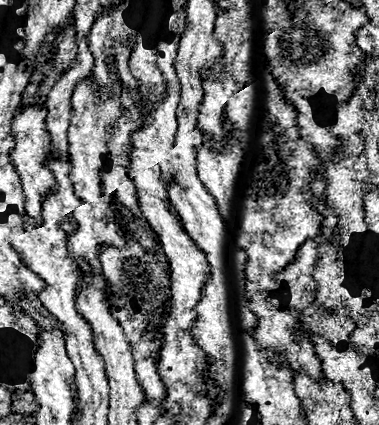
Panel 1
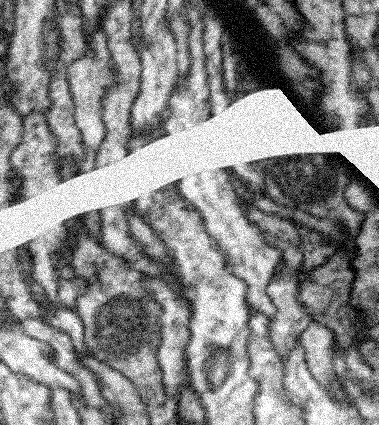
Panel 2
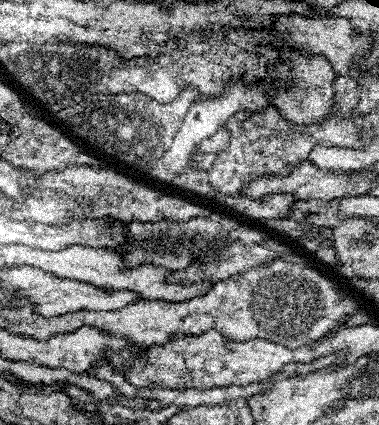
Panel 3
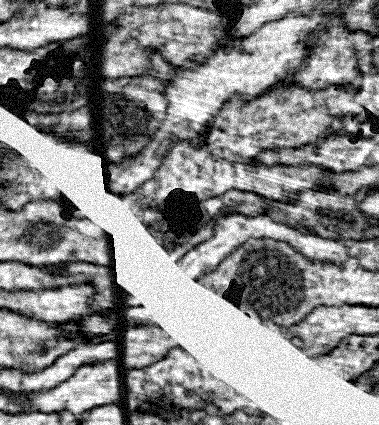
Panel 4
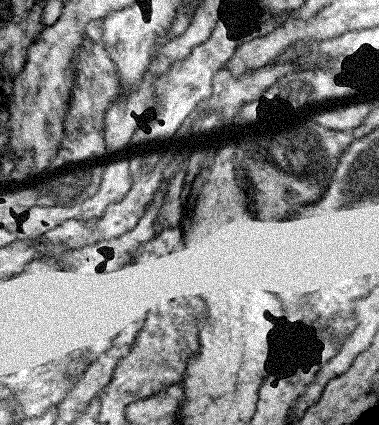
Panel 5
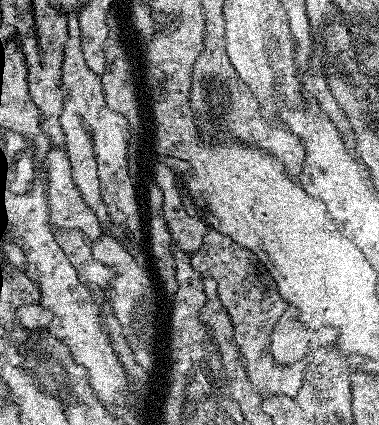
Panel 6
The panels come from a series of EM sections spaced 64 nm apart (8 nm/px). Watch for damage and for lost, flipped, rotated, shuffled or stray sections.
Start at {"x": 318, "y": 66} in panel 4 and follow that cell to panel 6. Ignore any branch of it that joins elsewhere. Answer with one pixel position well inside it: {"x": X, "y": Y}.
{"x": 290, "y": 344}

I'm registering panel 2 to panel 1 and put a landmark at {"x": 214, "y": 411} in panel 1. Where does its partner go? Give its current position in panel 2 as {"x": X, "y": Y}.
{"x": 214, "y": 423}

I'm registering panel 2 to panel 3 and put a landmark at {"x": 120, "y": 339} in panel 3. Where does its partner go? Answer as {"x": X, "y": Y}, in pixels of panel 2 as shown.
{"x": 50, "y": 137}

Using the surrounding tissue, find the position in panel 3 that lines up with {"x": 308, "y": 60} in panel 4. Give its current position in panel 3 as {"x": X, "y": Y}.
{"x": 302, "y": 99}

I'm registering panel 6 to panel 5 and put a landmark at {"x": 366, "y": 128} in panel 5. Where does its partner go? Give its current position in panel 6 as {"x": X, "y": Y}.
{"x": 214, "y": 17}

